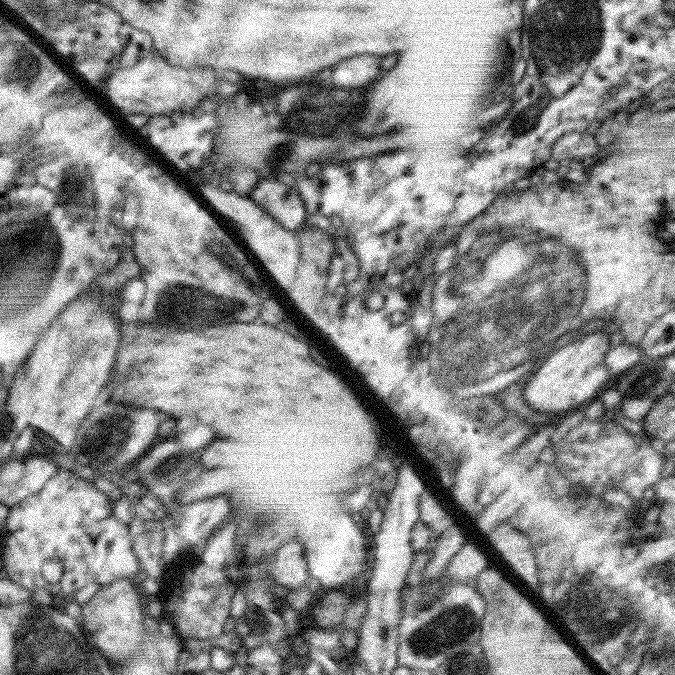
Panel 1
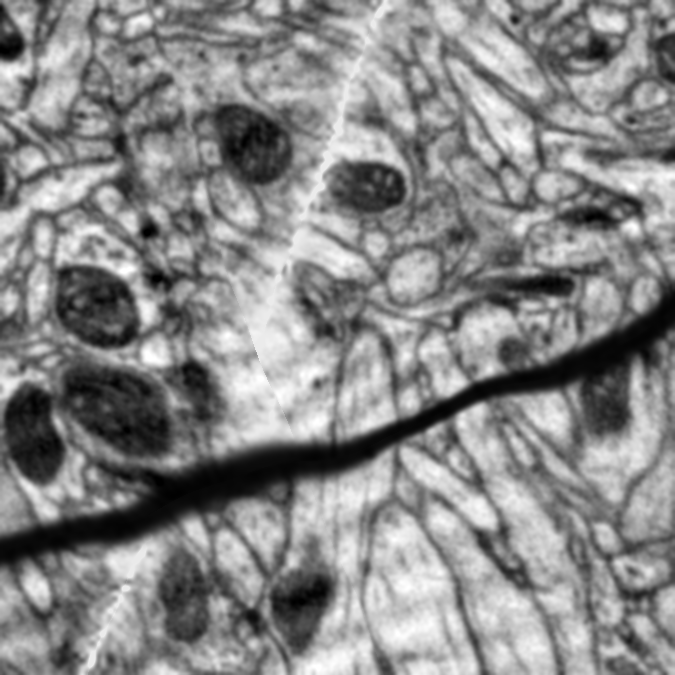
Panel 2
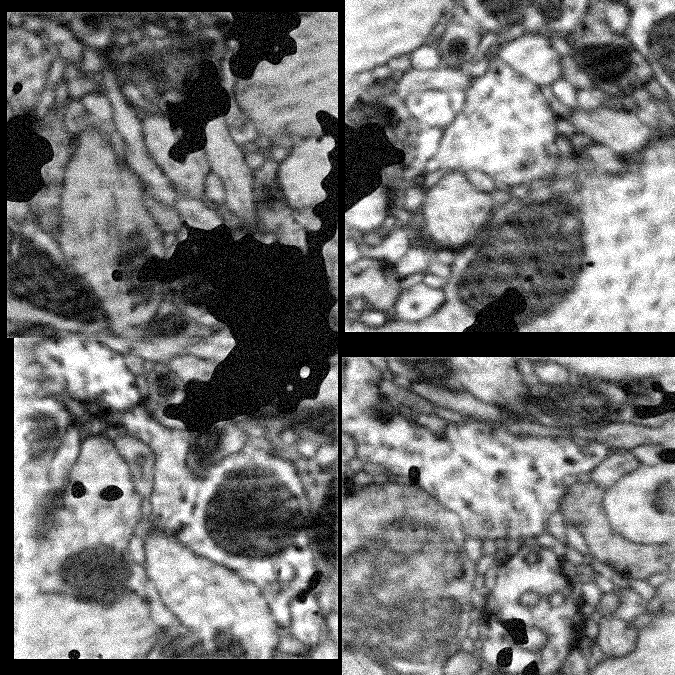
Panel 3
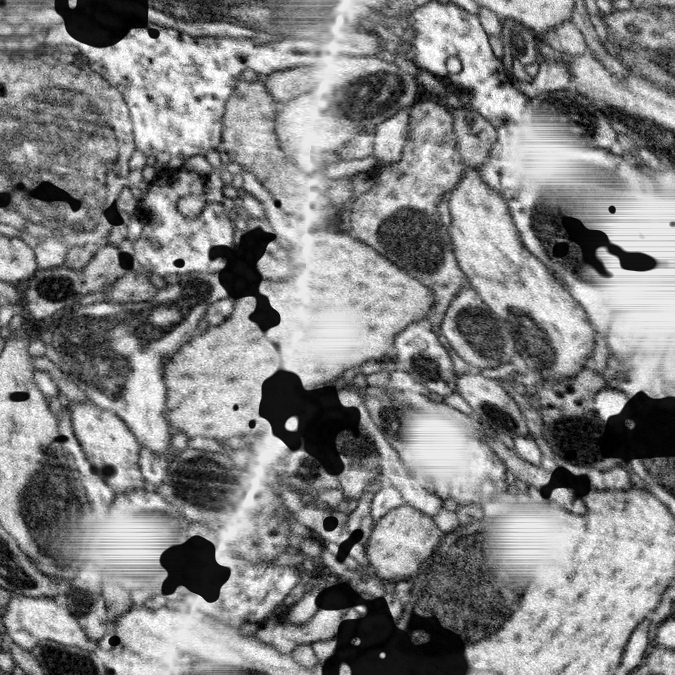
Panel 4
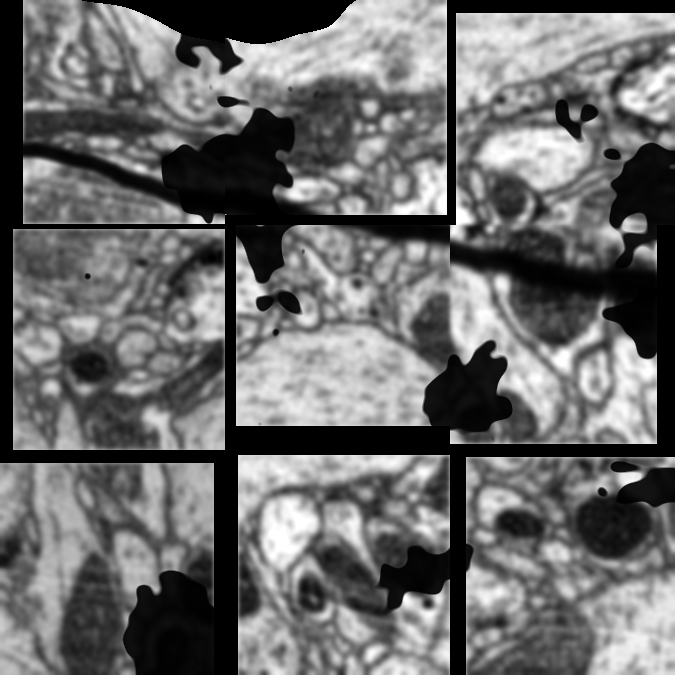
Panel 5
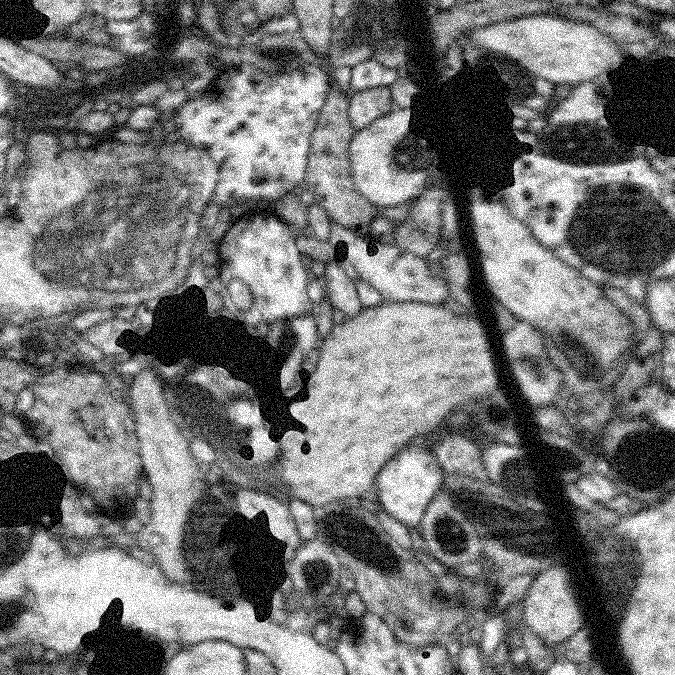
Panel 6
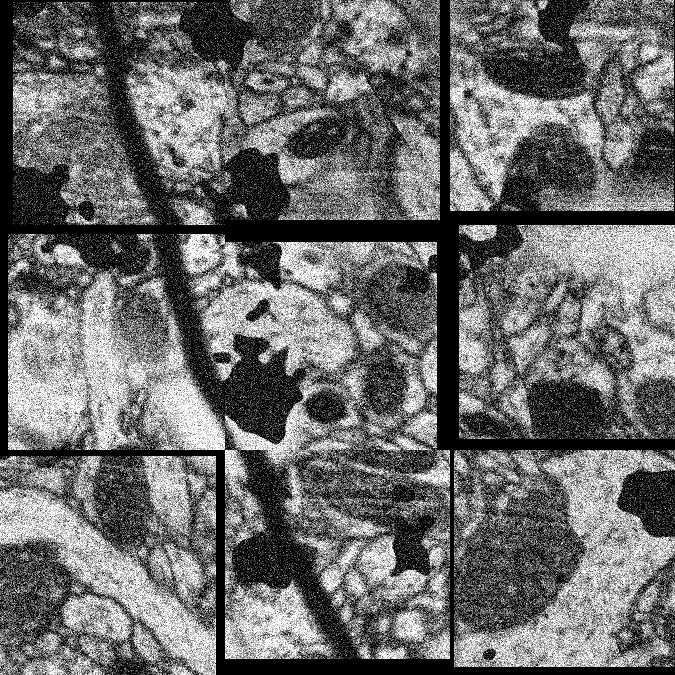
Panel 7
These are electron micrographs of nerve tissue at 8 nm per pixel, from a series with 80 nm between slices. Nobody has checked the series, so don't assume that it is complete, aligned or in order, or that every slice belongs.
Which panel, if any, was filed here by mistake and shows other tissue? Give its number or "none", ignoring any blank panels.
2

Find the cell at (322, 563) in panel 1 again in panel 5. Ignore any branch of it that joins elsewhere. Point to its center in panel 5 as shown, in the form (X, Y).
(286, 529)

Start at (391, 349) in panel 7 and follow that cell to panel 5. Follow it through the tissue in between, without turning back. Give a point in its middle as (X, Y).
(445, 477)

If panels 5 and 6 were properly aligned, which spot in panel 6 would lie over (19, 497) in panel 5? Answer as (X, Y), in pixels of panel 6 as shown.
(126, 453)

